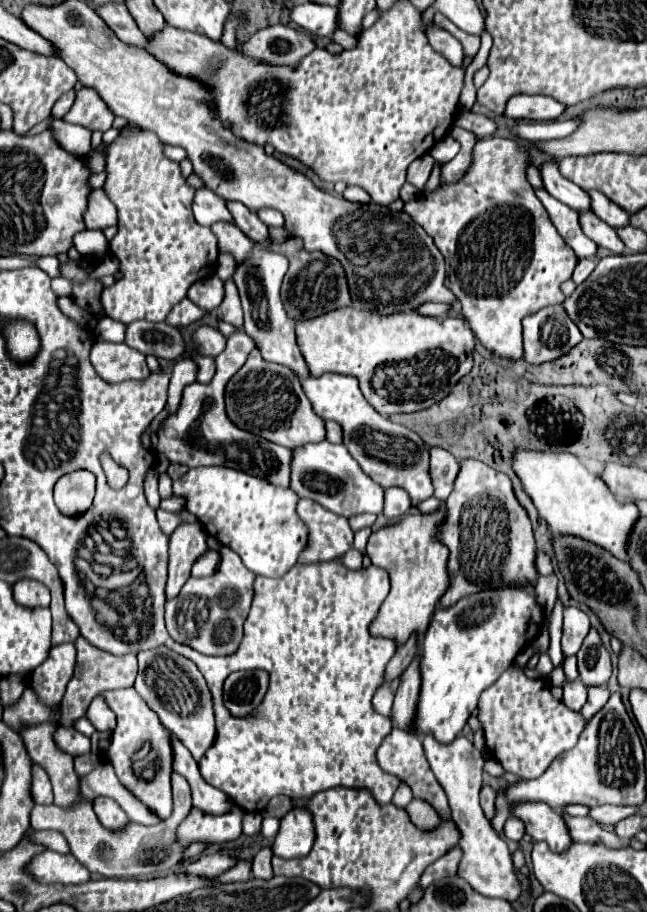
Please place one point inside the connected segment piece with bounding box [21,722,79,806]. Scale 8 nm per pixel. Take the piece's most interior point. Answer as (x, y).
(39, 739)

